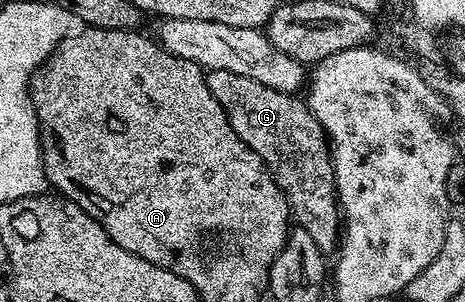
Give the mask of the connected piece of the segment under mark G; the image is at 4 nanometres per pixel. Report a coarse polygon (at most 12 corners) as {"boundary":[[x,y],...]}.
{"boundary":[[216,69],[235,134],[324,255],[341,237],[329,142],[298,96]]}

